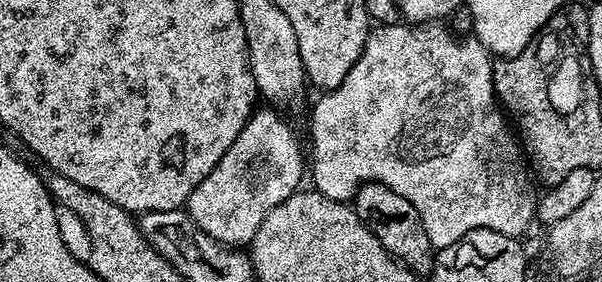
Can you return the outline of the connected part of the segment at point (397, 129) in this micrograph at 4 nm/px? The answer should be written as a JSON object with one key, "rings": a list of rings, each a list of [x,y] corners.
{"rings":[[[397,21],[386,26],[375,26],[364,45],[364,53],[360,53],[360,61],[356,61],[356,65],[348,69],[348,77],[344,77],[335,91],[319,94],[314,112],[313,107],[309,112],[308,175],[309,178],[310,175],[314,178],[313,190],[337,203],[346,203],[353,200],[361,184],[367,181],[383,183],[388,189],[400,193],[400,197],[412,201],[416,213],[420,213],[420,221],[424,221],[424,233],[428,233],[428,241],[434,249],[448,249],[452,244],[459,243],[472,229],[492,229],[496,233],[522,237],[529,229],[530,222],[533,224],[536,219],[536,191],[530,188],[531,176],[528,174],[519,140],[494,93],[494,63],[479,39],[457,39],[448,28],[442,26],[446,25],[438,21],[413,25]]]}

